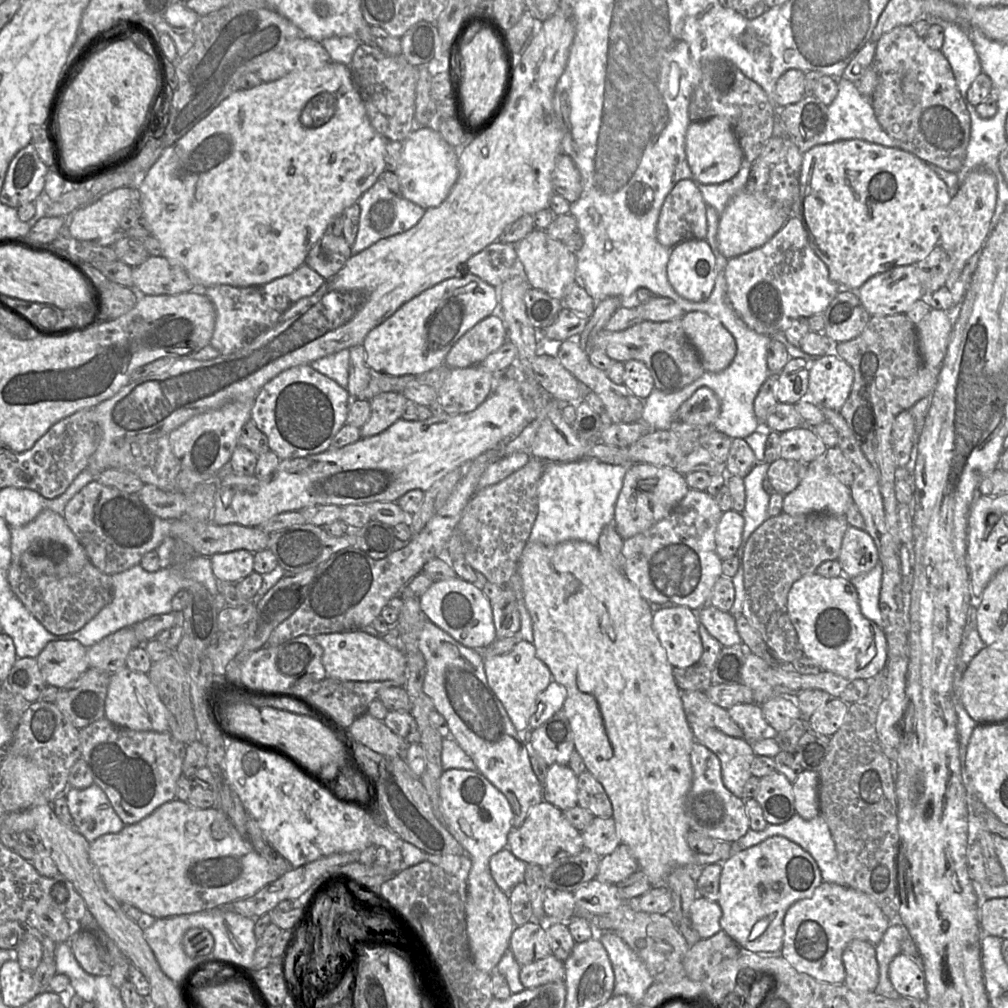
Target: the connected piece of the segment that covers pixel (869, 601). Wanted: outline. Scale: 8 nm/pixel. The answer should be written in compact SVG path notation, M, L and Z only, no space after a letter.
M879 562L869 572L849 580L857 590L861 613L883 629L884 623L879 607L882 574L882 565Z

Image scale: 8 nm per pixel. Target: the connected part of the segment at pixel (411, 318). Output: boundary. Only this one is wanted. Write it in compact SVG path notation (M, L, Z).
M462 270L461 274L443 280L405 302L390 317L373 328L362 342L366 363L372 372L386 375L424 375L440 366L455 342L489 315L499 315L499 291L478 276Z

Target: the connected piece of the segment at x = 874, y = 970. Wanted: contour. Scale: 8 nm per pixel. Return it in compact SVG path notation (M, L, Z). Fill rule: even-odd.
M852 940L844 949L844 984L853 992L874 992L879 981L876 945L863 940Z

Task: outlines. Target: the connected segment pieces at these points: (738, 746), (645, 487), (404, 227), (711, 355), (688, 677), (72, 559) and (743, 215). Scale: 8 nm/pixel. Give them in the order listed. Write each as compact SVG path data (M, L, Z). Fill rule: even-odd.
M697 717L689 725L695 741L719 758L725 787L735 796L743 798L744 786L752 776L751 764L756 757L752 745L743 737L728 736Z
M634 463L627 469L615 505L613 525L619 535L629 539L666 518L689 490L685 476L676 469L647 463Z
M378 179L357 201L360 207L359 227L351 254L356 255L379 240L401 234L415 226L425 214L425 210L401 195L392 193L386 184Z
M704 312L685 313L681 321L706 372L719 373L732 363L737 352L736 341L720 321Z
M700 624L703 652L697 663L686 668L674 668L673 675L681 691L705 692L712 684L711 676L723 645Z
M48 509L41 511L26 525L12 529L12 561L19 560L25 553L37 551L46 544L58 544L66 550L70 573L79 573L90 561L64 516Z
M744 190L734 196L720 213L717 232L718 251L729 260L759 248L784 226L790 216L794 215L771 200L766 190L758 193Z

